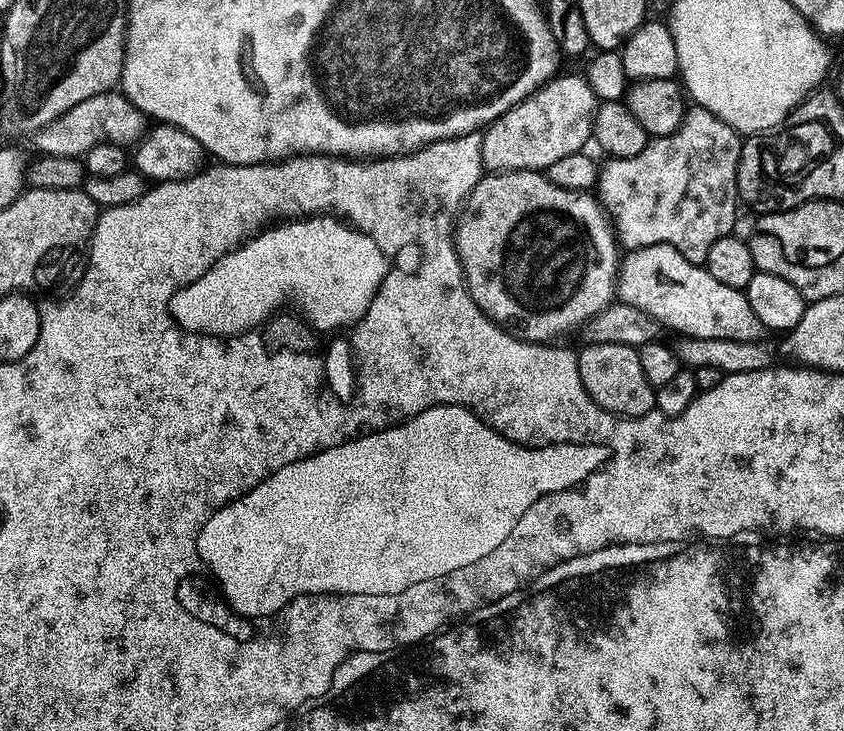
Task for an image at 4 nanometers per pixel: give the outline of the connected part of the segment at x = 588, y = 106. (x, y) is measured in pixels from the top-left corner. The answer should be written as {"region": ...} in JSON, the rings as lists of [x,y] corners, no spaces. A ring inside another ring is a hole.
{"region":[[[565,74],[559,75],[556,79],[544,85],[539,91],[533,95],[530,100],[531,102],[525,102],[512,108],[506,114],[502,114],[492,124],[488,125],[487,128],[483,129],[482,132],[482,162],[484,168],[489,173],[495,174],[497,172],[534,172],[537,170],[546,170],[550,166],[550,162],[558,162],[558,158],[566,158],[566,154],[574,154],[575,152],[581,151],[585,147],[584,143],[589,143],[592,135],[592,120],[596,117],[596,109],[598,107],[598,97],[596,92],[589,86],[587,79],[584,79],[581,75],[578,76],[564,76]]]}

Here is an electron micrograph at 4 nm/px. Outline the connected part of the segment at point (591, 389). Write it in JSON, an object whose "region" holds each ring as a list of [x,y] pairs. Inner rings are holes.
{"region":[[[618,342],[584,344],[578,352],[578,374],[586,394],[598,406],[616,416],[635,418],[644,416],[656,407],[656,393],[642,374],[642,362],[638,362],[638,351],[630,346],[618,346]]]}

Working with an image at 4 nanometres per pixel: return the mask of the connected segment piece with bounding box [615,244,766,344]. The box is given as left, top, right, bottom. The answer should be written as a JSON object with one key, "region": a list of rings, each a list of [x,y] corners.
{"region":[[[655,244],[645,248],[634,248],[627,253],[628,257],[621,259],[616,273],[615,295],[619,303],[629,304],[654,318],[665,329],[673,328],[680,336],[693,336],[694,338],[720,338],[734,342],[755,344],[763,341],[766,335],[764,323],[750,310],[747,295],[739,288],[725,286],[710,274],[707,267],[692,264],[674,246],[669,244]]]}

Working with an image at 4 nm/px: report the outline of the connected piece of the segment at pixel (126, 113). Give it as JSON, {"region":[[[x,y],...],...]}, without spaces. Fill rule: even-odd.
{"region":[[[119,91],[103,92],[94,98],[86,98],[86,102],[78,102],[78,106],[70,106],[66,114],[62,114],[54,122],[35,133],[34,141],[45,156],[75,156],[83,158],[91,148],[99,144],[119,144],[136,146],[144,140],[146,117],[128,101],[128,97]]]}

